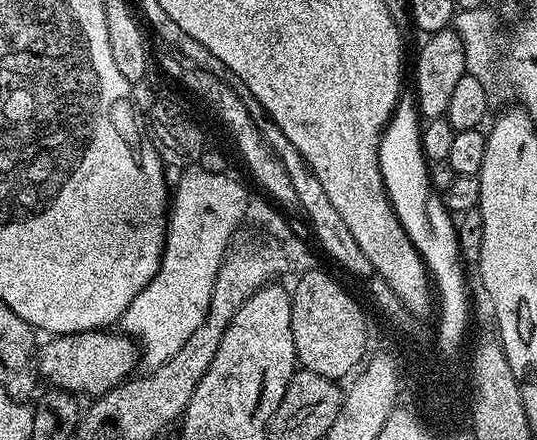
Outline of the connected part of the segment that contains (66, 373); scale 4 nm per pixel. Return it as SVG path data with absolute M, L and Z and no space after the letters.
M99 329L97 331L80 331L78 332L77 335L60 335L57 337L47 338L48 340L47 343L44 344L43 347L41 344L41 346L39 346L36 351L36 370L39 376L41 376L41 378L45 380L45 382L47 379L47 381L50 382L47 384L49 384L51 388L60 391L68 391L78 397L83 397L82 395L90 395L89 397L97 397L103 395L104 393L108 393L114 387L119 387L121 383L126 382L128 379L131 378L131 376L135 374L134 359L136 363L136 343L135 340L129 337L121 337L122 339L117 339L116 336L110 334L114 334L114 333L111 333L109 330L106 329Z

